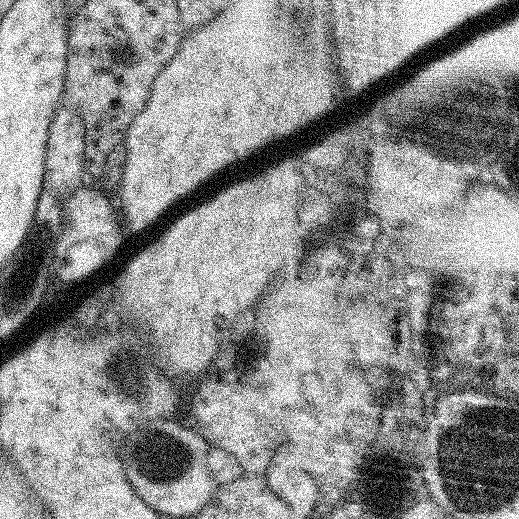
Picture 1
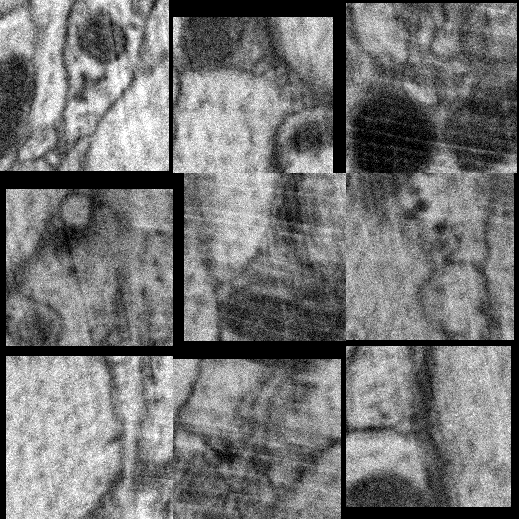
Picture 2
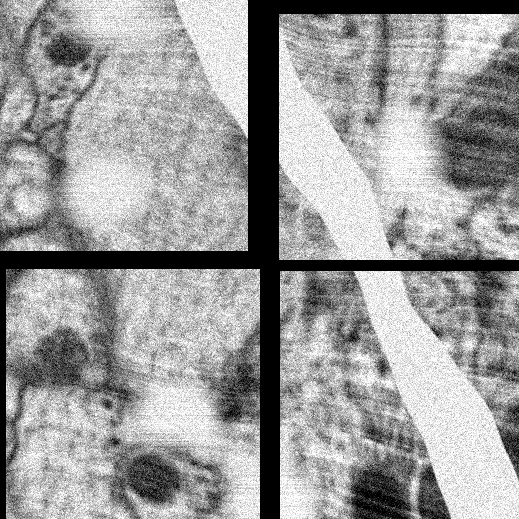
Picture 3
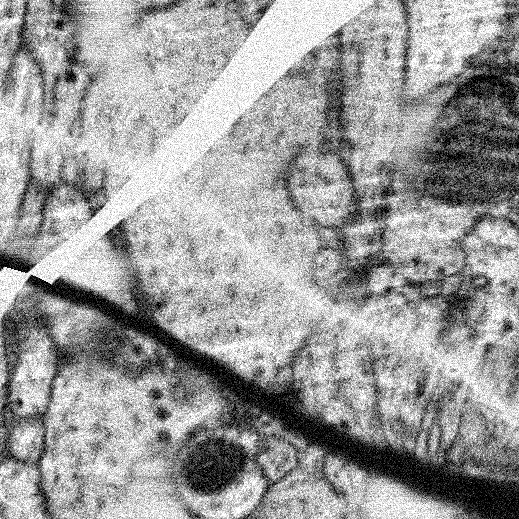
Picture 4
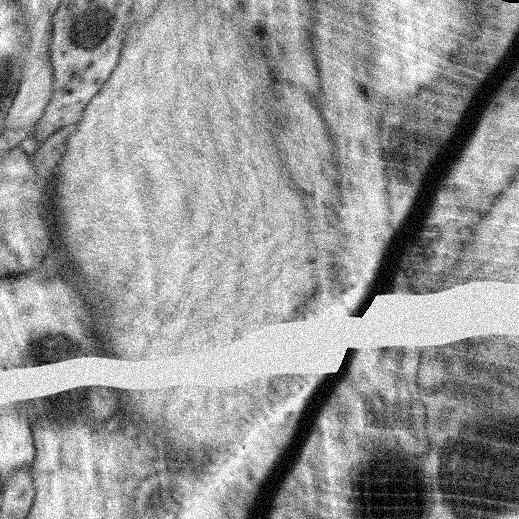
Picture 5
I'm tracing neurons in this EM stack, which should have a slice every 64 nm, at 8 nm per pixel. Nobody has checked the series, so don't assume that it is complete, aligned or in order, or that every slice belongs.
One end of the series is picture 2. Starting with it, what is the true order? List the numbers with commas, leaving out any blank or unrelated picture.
2, 5, 3, 4, 1

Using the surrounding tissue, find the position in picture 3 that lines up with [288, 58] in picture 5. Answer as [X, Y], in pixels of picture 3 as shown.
[359, 96]

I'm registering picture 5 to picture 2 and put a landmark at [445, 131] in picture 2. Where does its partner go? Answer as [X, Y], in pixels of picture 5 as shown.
[439, 480]

